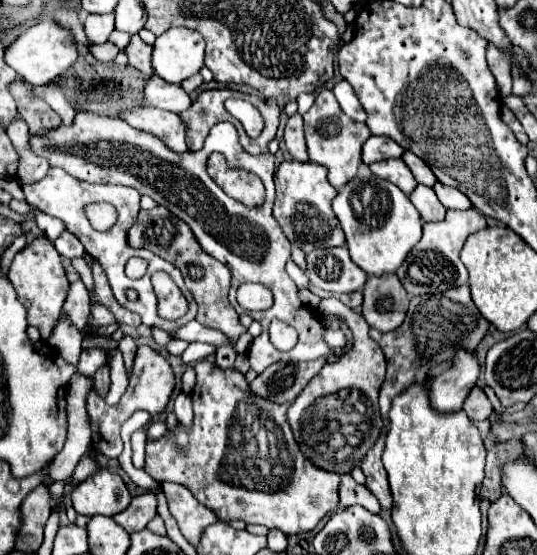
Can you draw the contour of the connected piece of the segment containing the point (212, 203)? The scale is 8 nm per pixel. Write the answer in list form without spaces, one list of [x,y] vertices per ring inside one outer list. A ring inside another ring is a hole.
[[[77,113],[77,115],[75,115],[75,121],[73,121],[73,125],[71,125],[71,127],[65,127],[65,125],[61,125],[61,127],[57,127],[57,129],[53,129],[53,131],[49,131],[49,133],[47,133],[47,137],[31,137],[31,149],[33,149],[33,151],[35,151],[35,153],[37,153],[37,155],[41,155],[41,157],[45,157],[45,159],[47,159],[47,161],[49,161],[49,165],[51,165],[51,167],[61,167],[61,169],[65,169],[65,171],[67,171],[67,173],[69,173],[69,175],[73,175],[73,177],[77,177],[77,179],[83,179],[83,181],[87,181],[87,183],[119,183],[119,185],[127,185],[127,187],[133,187],[133,189],[137,189],[137,191],[139,191],[139,193],[141,193],[141,195],[149,195],[149,197],[151,197],[151,199],[153,199],[153,201],[155,201],[155,203],[159,203],[159,205],[163,205],[163,207],[167,207],[167,209],[169,209],[169,211],[171,211],[171,213],[175,213],[175,215],[177,215],[177,217],[179,217],[179,219],[183,219],[183,221],[185,221],[185,223],[187,223],[187,225],[189,225],[189,227],[191,227],[191,231],[193,231],[193,233],[195,233],[195,239],[199,239],[199,245],[201,245],[201,247],[203,247],[203,251],[207,251],[207,253],[209,253],[209,255],[211,255],[211,257],[215,257],[215,259],[217,259],[217,261],[221,261],[221,263],[223,263],[223,265],[227,265],[227,267],[229,267],[229,271],[231,271],[231,277],[233,277],[233,279],[231,279],[231,291],[229,291],[229,303],[231,303],[231,305],[233,305],[233,309],[235,309],[235,311],[237,311],[237,313],[239,313],[239,315],[243,315],[243,313],[247,313],[247,311],[245,311],[245,309],[243,309],[243,307],[239,307],[239,303],[237,303],[237,299],[235,299],[235,293],[237,293],[237,289],[239,289],[239,285],[243,285],[243,283],[245,283],[245,281],[253,281],[253,283],[263,283],[263,285],[267,285],[267,287],[269,287],[269,289],[271,289],[271,291],[273,291],[273,297],[275,297],[275,303],[273,303],[273,307],[271,307],[271,309],[265,309],[265,311],[249,311],[249,315],[251,315],[251,317],[253,317],[253,319],[255,319],[255,321],[259,321],[259,323],[261,323],[261,325],[263,325],[263,331],[265,331],[265,355],[263,355],[263,361],[249,361],[249,363],[251,363],[251,369],[255,369],[255,371],[257,371],[257,373],[263,373],[263,371],[265,371],[265,369],[267,369],[267,367],[269,367],[269,365],[273,365],[273,363],[275,363],[275,361],[311,361],[311,359],[317,359],[317,357],[323,357],[323,355],[325,355],[325,357],[327,357],[327,361],[333,361],[333,359],[335,359],[335,357],[333,357],[333,355],[331,355],[331,347],[327,347],[327,343],[325,343],[325,341],[323,341],[323,331],[325,331],[325,325],[323,325],[323,319],[321,319],[321,317],[319,317],[319,315],[317,315],[317,313],[315,313],[315,311],[313,311],[313,309],[307,309],[307,307],[305,307],[305,305],[303,305],[303,303],[301,303],[301,301],[299,301],[299,299],[297,299],[297,285],[295,285],[295,283],[293,283],[293,281],[291,281],[291,277],[289,277],[289,275],[287,275],[287,271],[285,271],[285,263],[287,263],[287,261],[289,261],[289,259],[291,259],[291,241],[287,241],[287,237],[285,237],[285,235],[283,235],[283,231],[281,231],[281,229],[279,229],[279,223],[277,223],[277,221],[275,221],[275,217],[273,217],[273,213],[271,213],[271,207],[273,207],[273,199],[275,199],[275,183],[273,183],[273,173],[275,173],[275,157],[273,157],[273,155],[271,155],[271,153],[265,153],[265,155],[251,155],[251,153],[247,153],[247,151],[245,151],[245,149],[243,149],[243,147],[241,147],[241,143],[239,143],[239,135],[237,135],[237,129],[235,129],[235,125],[233,125],[233,123],[229,123],[229,121],[221,121],[221,123],[215,123],[215,125],[213,125],[213,127],[211,127],[211,131],[209,131],[209,135],[207,135],[207,139],[205,139],[205,145],[203,145],[203,149],[199,149],[199,151],[195,151],[195,153],[193,153],[193,151],[185,151],[185,153],[181,153],[181,155],[179,155],[179,153],[173,153],[173,151],[171,151],[171,149],[167,149],[167,147],[165,147],[165,145],[163,145],[163,143],[161,143],[161,141],[159,141],[159,139],[155,139],[155,137],[153,137],[153,135],[149,135],[149,133],[143,133],[143,131],[139,131],[139,129],[135,129],[135,127],[131,127],[131,125],[127,125],[127,123],[125,123],[125,121],[121,121],[121,119],[111,119],[111,117],[99,117],[99,115],[93,115],[93,113]],[[227,149],[237,149],[237,151],[239,151],[239,149],[243,149],[243,159],[245,159],[245,165],[243,165],[243,167],[245,167],[245,169],[247,169],[247,171],[251,171],[251,173],[255,173],[255,175],[259,175],[259,177],[261,177],[261,181],[263,181],[263,185],[265,185],[265,203],[263,203],[263,205],[261,205],[261,207],[247,207],[247,205],[243,205],[243,203],[239,203],[239,201],[235,201],[235,199],[231,199],[231,197],[229,197],[229,195],[225,195],[225,193],[223,193],[223,189],[221,189],[221,187],[217,187],[217,185],[215,185],[215,183],[213,183],[213,179],[211,179],[211,177],[209,177],[209,175],[207,175],[207,157],[209,157],[209,155],[211,155],[211,153],[213,153],[213,151],[221,151],[221,153],[225,153],[225,155],[227,155],[227,157],[231,157],[231,155],[229,155],[229,151],[227,151]],[[229,245],[237,245],[237,251],[233,251],[233,249],[231,249],[231,247],[229,247]],[[273,319],[279,319],[279,321],[285,321],[285,323],[291,323],[291,327],[295,327],[295,329],[297,329],[297,333],[299,333],[299,341],[297,341],[297,345],[295,345],[295,349],[291,349],[291,351],[279,351],[279,349],[275,349],[275,347],[273,347],[273,343],[271,343],[271,341],[269,341],[269,333],[267,333],[267,331],[269,331],[269,323],[271,323],[271,321],[273,321]]]

